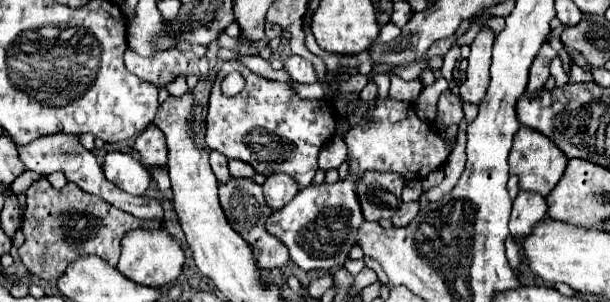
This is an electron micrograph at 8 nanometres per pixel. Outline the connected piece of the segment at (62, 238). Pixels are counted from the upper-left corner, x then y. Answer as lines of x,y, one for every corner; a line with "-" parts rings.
45,177
35,181
27,191
27,209
23,221
25,243
19,247
19,255
29,273
57,281
71,261
79,257
97,255
109,265
117,265
121,255
121,239
131,229
165,229
163,219
139,219
127,211
105,203
101,197
85,193
73,183
63,189
55,189

